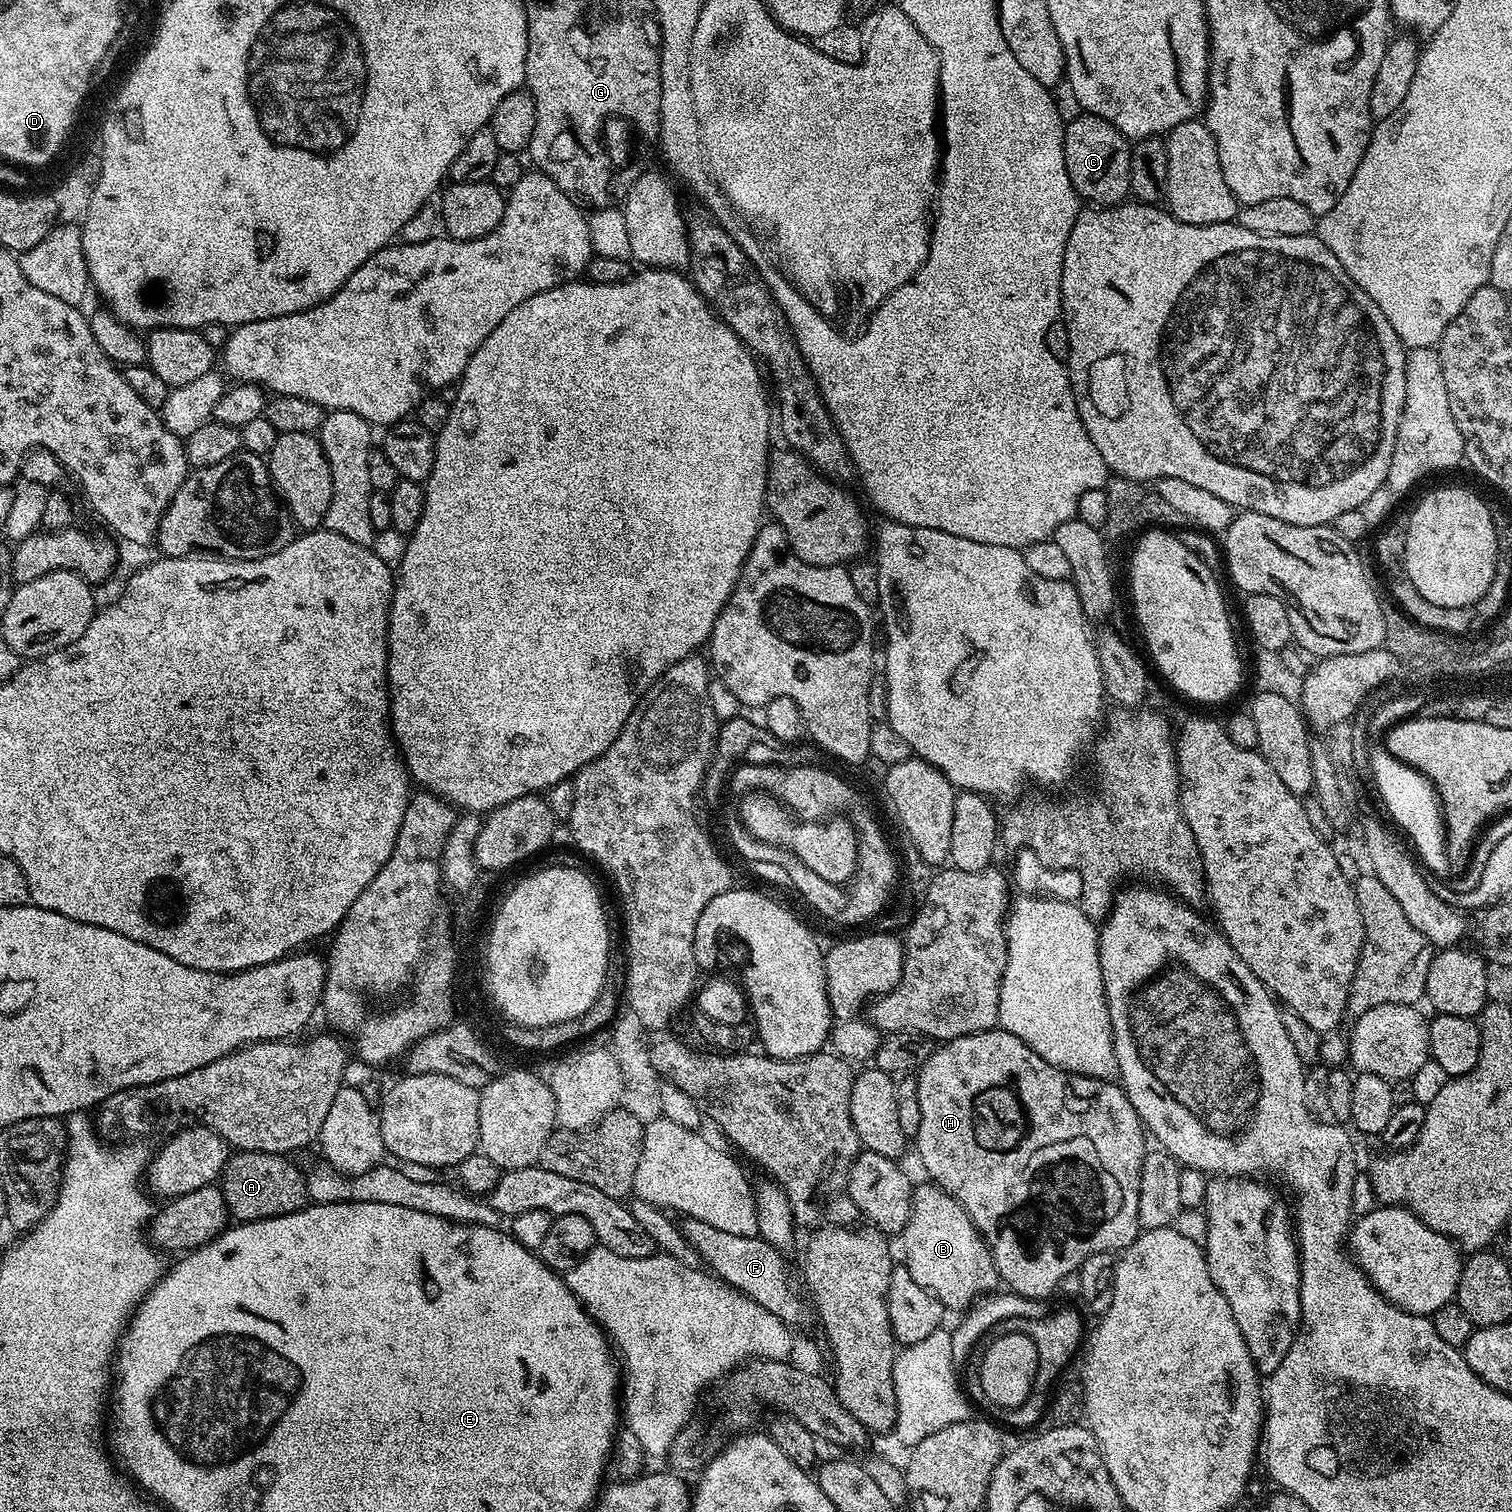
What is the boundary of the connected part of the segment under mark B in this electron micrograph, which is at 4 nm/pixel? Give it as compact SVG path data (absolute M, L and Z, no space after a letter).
M931 1182L923 1183L915 1185L912 1194L912 1213L902 1233L902 1239L904 1239L903 1267L910 1270L910 1275L914 1277L914 1282L918 1282L918 1286L922 1286L930 1294L937 1296L945 1309L967 1310L981 1296L997 1291L1001 1283L1000 1275L996 1272L986 1242L980 1237L980 1231L972 1224L963 1206L938 1185Z

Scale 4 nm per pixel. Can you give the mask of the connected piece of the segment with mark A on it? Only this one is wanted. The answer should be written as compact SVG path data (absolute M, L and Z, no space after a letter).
M233 1151L224 1163L223 1173L218 1181L218 1187L224 1193L224 1201L228 1207L229 1217L233 1221L269 1220L271 1216L285 1216L291 1212L297 1212L309 1203L308 1185L305 1173L299 1172L291 1164L289 1157L274 1152L242 1152Z

